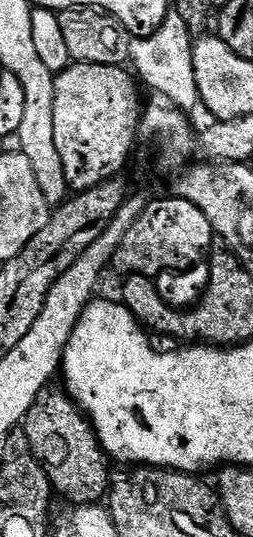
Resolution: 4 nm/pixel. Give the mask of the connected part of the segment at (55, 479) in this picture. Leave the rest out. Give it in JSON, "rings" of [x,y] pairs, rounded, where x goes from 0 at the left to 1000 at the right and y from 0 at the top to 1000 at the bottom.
{"rings":[[[194,717],[150,732],[134,754],[119,754],[119,769],[95,778],[87,801],[233,927],[241,922],[277,929],[292,940],[379,940],[423,924],[435,857],[348,775],[249,719]]]}

